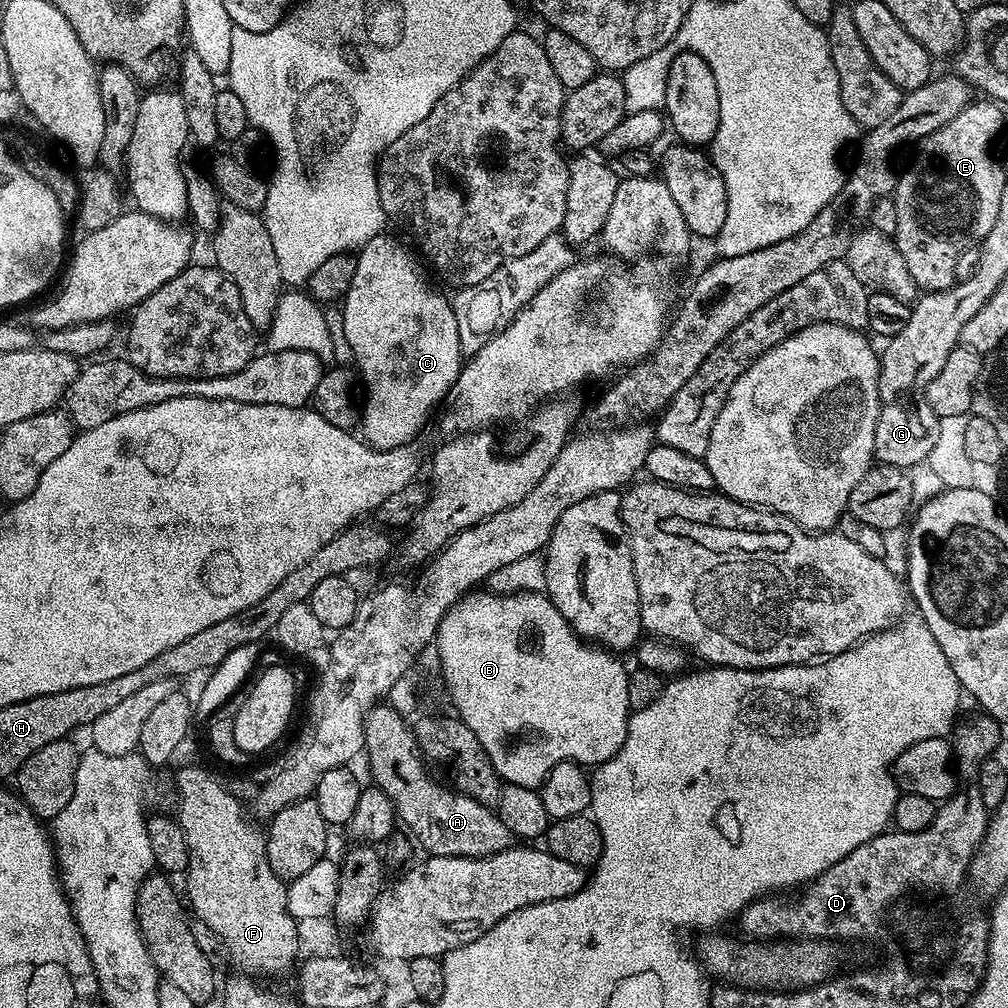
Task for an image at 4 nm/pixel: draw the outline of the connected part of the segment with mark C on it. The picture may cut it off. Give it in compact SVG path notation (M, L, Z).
M380 233L359 249L353 281L342 301L342 330L355 355L364 391L360 432L371 447L380 451L415 441L432 410L451 393L464 358L449 297L440 294L420 274L425 265L412 254L413 249L389 234Z

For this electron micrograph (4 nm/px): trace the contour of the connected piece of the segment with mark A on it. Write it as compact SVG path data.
M387 702L373 706L364 720L364 752L372 771L371 783L390 798L399 823L416 835L428 856L478 858L513 847L512 832L506 830L493 809L482 806L482 802L474 798L457 794L447 783L439 784L424 769L425 757L416 743L415 731L408 723Z

